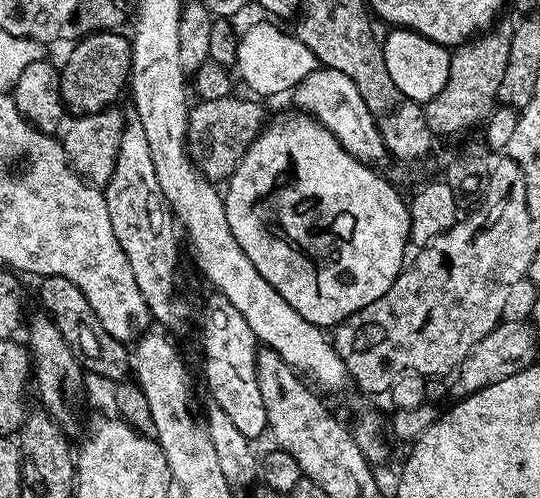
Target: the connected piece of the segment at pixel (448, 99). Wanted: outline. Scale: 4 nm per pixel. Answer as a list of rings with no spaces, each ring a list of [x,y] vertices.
[[[498,27],[484,30],[451,51],[449,81],[445,81],[445,89],[422,104],[423,116],[432,136],[455,135],[480,122],[479,127],[496,108],[501,77],[505,77],[505,64],[509,61],[511,40],[508,28]]]

